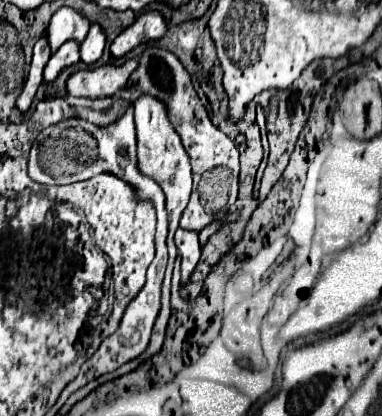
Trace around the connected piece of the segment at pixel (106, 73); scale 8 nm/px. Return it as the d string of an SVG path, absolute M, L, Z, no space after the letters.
M126 60L122 66L108 64L94 70L80 70L68 78L68 94L80 98L108 98L122 90L130 74L138 68L138 60Z

